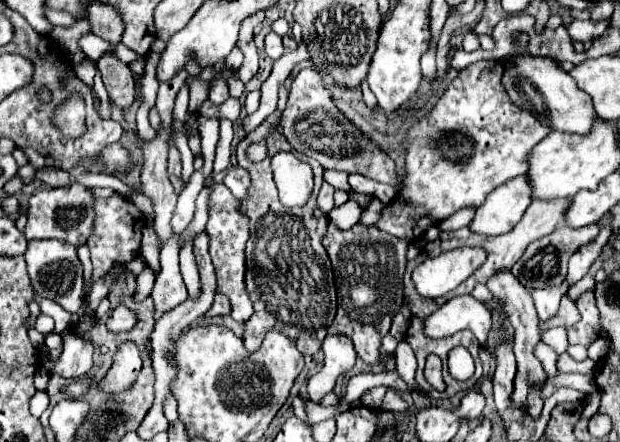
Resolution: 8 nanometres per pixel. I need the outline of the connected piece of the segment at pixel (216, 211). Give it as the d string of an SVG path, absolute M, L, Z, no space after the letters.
M214 185L210 197L210 219L206 223L206 231L210 235L210 257L216 269L218 291L228 295L232 301L232 319L238 323L246 323L252 317L252 301L246 293L246 241L248 241L248 217L240 211L240 201L228 191L226 185Z

